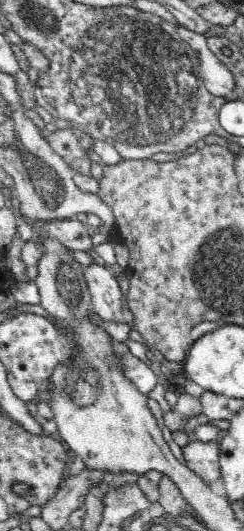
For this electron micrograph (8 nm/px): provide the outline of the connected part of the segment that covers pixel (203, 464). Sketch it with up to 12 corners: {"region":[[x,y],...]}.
{"region":[[218,440],[182,448],[187,467],[205,482],[221,476]]}

